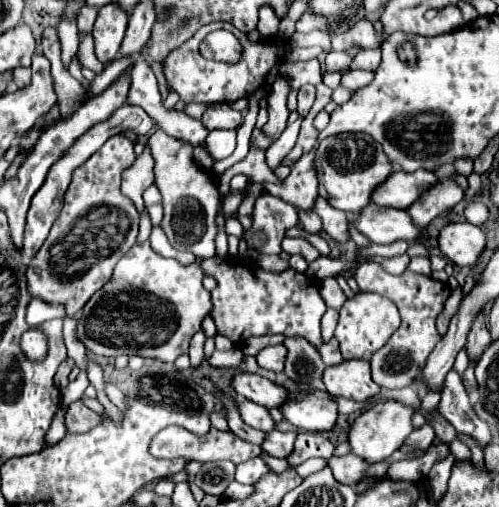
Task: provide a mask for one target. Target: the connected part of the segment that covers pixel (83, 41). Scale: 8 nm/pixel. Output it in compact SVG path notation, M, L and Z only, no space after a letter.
M85 35L85 37L79 39L79 57L81 57L81 63L83 63L87 69L91 69L91 71L95 71L95 73L103 71L103 65L101 65L99 61L95 61L91 35Z

